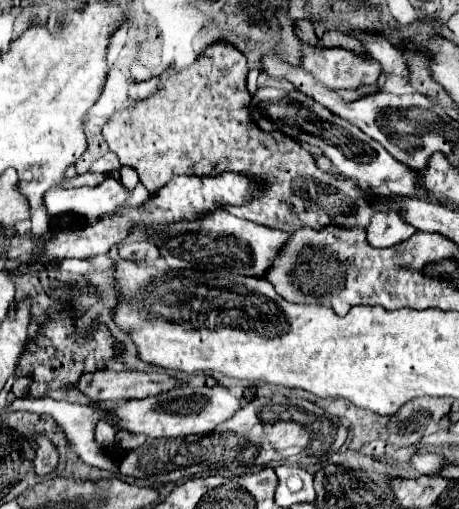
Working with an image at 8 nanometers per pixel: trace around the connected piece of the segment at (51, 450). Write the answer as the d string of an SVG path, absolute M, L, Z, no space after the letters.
M40 436L38 438L36 458L34 458L34 470L36 470L36 474L46 476L46 474L50 474L56 468L56 464L58 464L58 452L56 452L54 444L48 438Z

